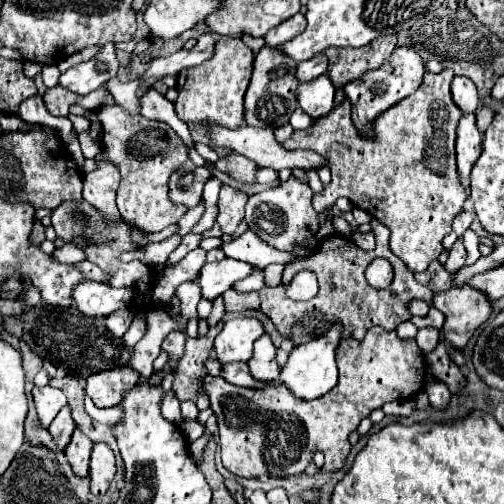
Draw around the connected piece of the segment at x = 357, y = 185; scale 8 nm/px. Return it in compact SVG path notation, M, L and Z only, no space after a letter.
M443 68L439 74L425 72L417 92L381 112L373 120L373 136L363 136L357 132L357 126L351 120L351 102L345 98L335 110L329 112L329 116L313 120L313 124L305 130L295 130L293 136L283 142L283 146L289 150L311 148L319 152L331 168L331 182L324 186L322 192L313 195L314 210L323 212L333 206L337 198L349 198L353 206L369 212L391 230L391 250L407 264L411 272L423 272L433 260L439 258L443 252L443 238L451 232L451 224L467 200L467 192L455 164L455 128L463 112L455 106L451 96L453 76L455 74L451 68Z

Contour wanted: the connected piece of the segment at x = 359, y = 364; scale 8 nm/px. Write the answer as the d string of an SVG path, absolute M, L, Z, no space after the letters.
M371 328L363 340L345 338L339 344L339 382L331 392L315 400L301 400L293 396L293 392L285 386L279 388L241 388L233 386L221 376L207 376L203 390L211 398L211 408L217 414L219 422L219 452L223 466L237 476L243 478L257 478L261 474L269 476L291 476L303 474L305 468L313 462L313 454L321 450L325 454L323 470L333 472L341 470L343 462L351 450L347 436L359 426L359 422L369 416L371 410L381 408L385 402L415 396L425 382L425 354L417 346L415 340L401 340L395 332L387 332L385 328Z

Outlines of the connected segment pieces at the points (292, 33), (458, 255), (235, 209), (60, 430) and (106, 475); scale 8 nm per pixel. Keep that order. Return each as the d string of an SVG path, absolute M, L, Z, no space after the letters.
M295 14L289 20L281 22L277 28L273 28L273 32L265 36L265 40L269 46L279 46L279 44L285 44L285 42L293 40L295 36L299 36L303 32L303 28L307 28L307 18L303 14Z
M461 238L453 244L453 248L451 248L451 252L449 252L449 260L445 262L445 268L451 272L451 274L455 274L459 268L463 268L465 266L465 248L463 248L463 242L461 242Z
M227 185L221 188L219 196L219 226L225 234L235 232L237 224L245 216L245 204L249 200L249 194L243 190L237 190Z
M65 406L65 408L55 416L55 420L51 422L49 430L53 432L55 442L59 444L59 448L65 448L65 446L69 444L71 434L73 434L73 430L75 430L75 420L73 420L73 416L71 416L71 408L69 408L69 406Z
M95 444L91 454L91 466L89 466L89 478L91 478L91 492L95 496L103 496L109 490L109 484L113 482L117 472L115 466L115 454L109 444Z

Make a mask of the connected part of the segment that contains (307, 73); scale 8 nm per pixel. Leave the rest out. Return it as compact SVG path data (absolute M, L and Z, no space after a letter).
M323 52L315 54L313 58L297 64L297 76L299 76L299 82L307 82L307 80L313 80L315 76L327 72L327 66L329 66L329 60Z

